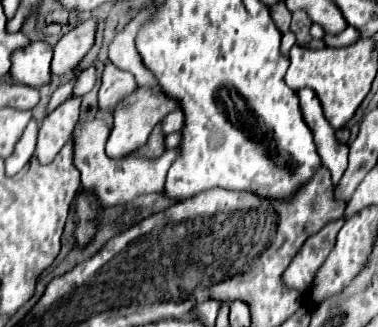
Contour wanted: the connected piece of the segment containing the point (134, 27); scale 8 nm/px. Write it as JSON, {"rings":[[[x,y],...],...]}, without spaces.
{"rings":[[[131,20],[111,42],[109,46],[109,60],[113,60],[113,64],[117,64],[117,68],[133,72],[137,82],[151,82],[153,74],[147,72],[147,68],[143,68],[141,58],[137,56],[137,48],[135,48],[135,36],[139,32],[139,22]]]}

